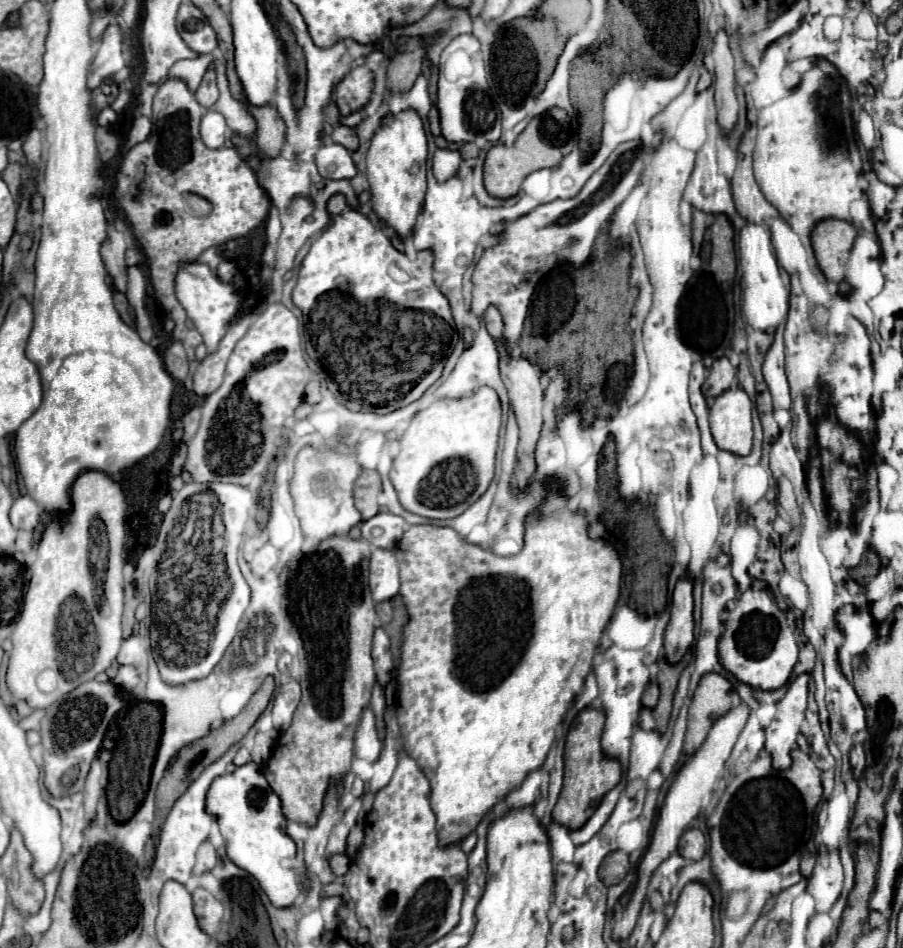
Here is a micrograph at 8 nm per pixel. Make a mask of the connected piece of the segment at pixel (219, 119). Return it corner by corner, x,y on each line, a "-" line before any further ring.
208,111
204,117
202,117
202,123
200,123
200,137
204,141
206,147
210,149
220,149
226,141
226,121
220,113
216,111

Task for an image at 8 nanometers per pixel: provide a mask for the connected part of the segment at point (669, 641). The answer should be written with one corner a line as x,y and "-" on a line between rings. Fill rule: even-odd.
680,577
674,595
672,595
672,609
670,609
670,623
664,635
664,649
666,661
676,663
686,653
690,643
694,641
694,599
692,599
692,579

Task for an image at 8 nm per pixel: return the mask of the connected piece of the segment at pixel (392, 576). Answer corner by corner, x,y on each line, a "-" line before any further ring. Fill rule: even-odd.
376,549
370,559
370,591
376,603
388,601
400,591
398,561
394,551

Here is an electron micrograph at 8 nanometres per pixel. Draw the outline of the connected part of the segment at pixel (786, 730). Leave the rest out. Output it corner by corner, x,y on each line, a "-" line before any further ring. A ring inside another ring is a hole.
798,675
782,701
776,705
776,715
766,727
766,749
772,755
772,767
782,771
788,769
792,759
790,751
796,747
796,737
804,721
808,701
808,675

